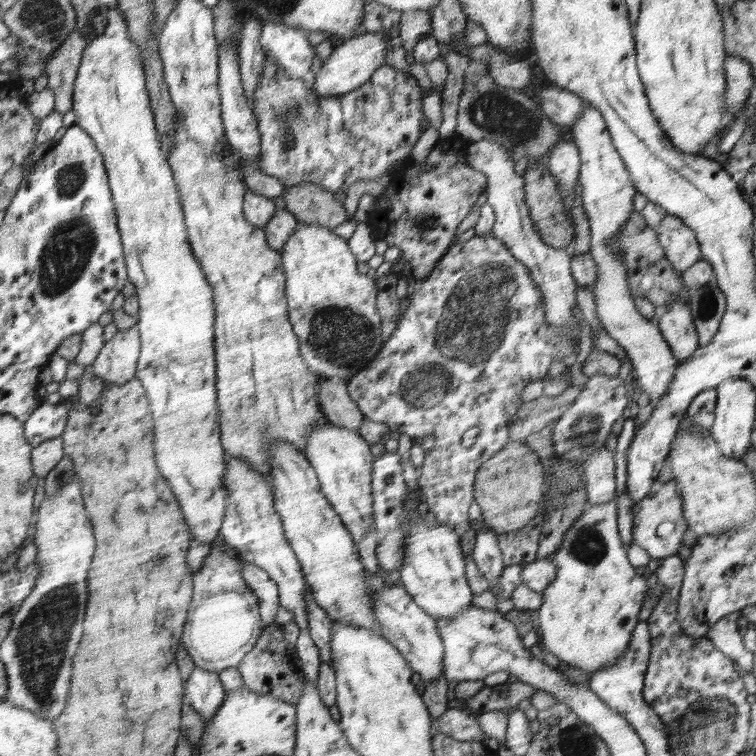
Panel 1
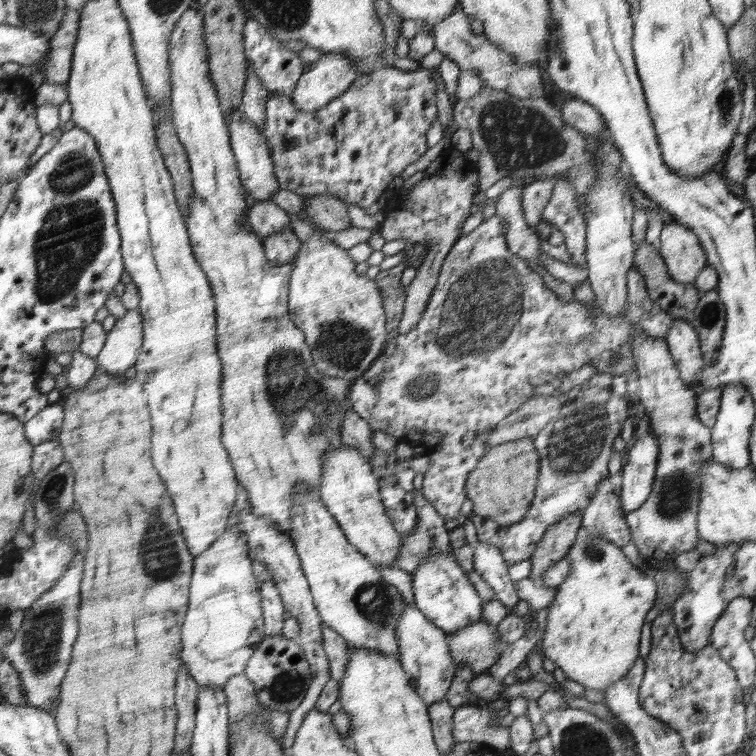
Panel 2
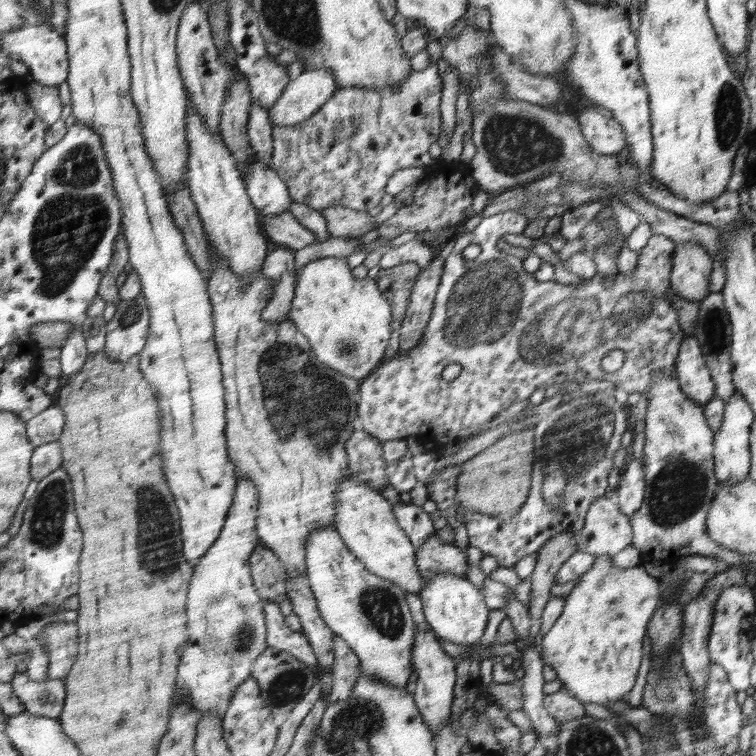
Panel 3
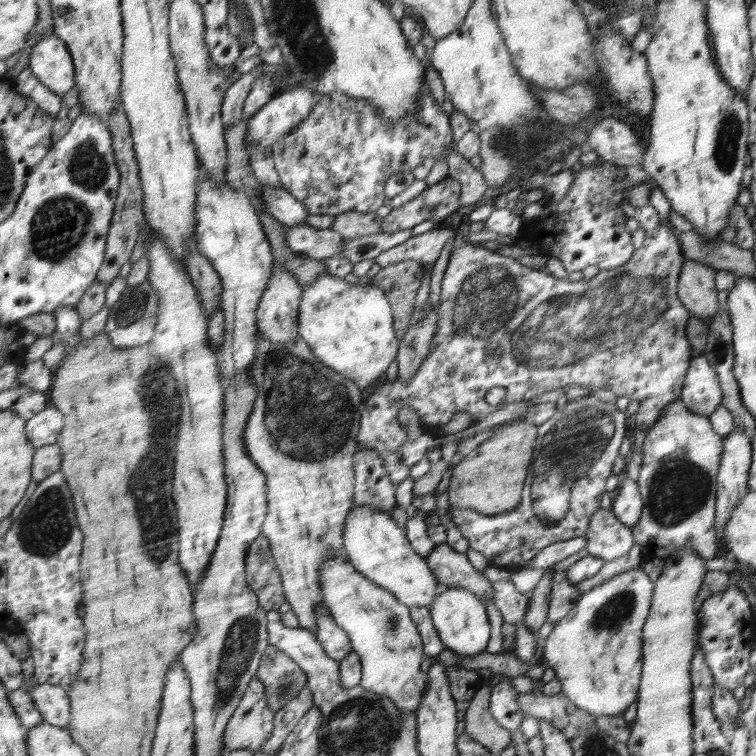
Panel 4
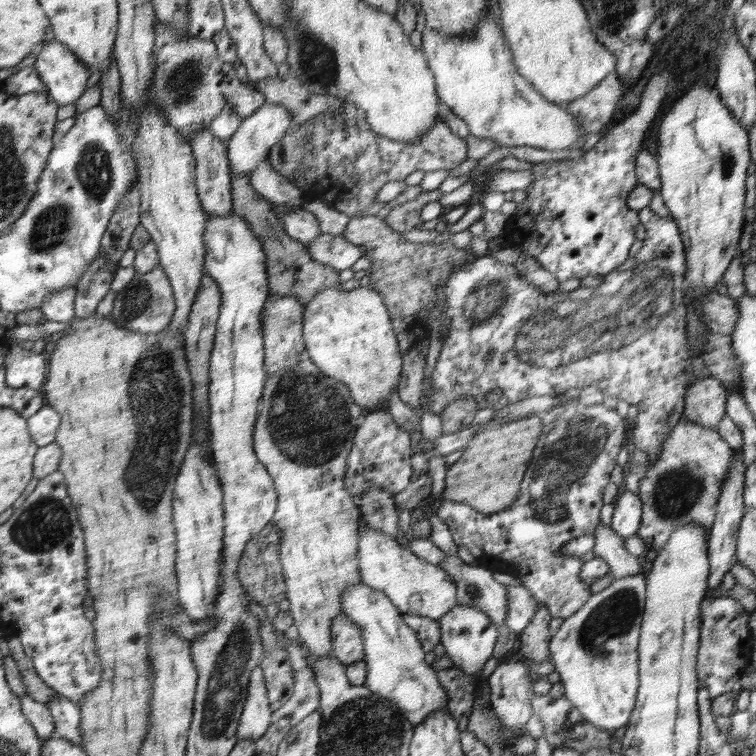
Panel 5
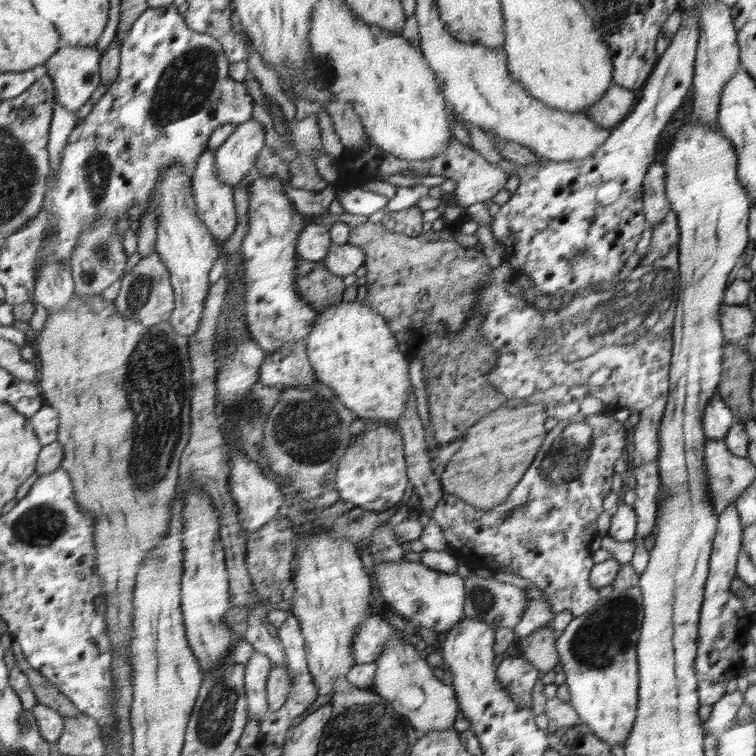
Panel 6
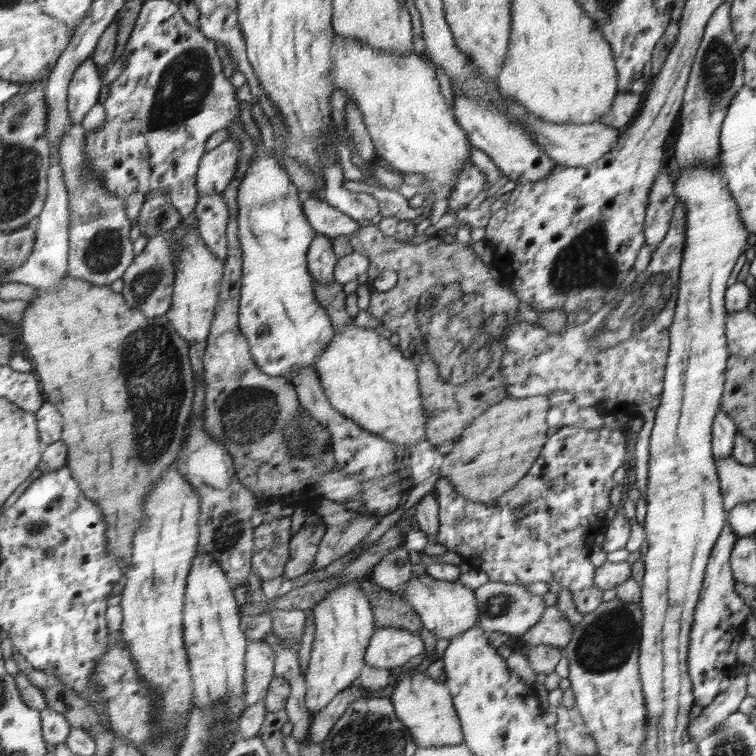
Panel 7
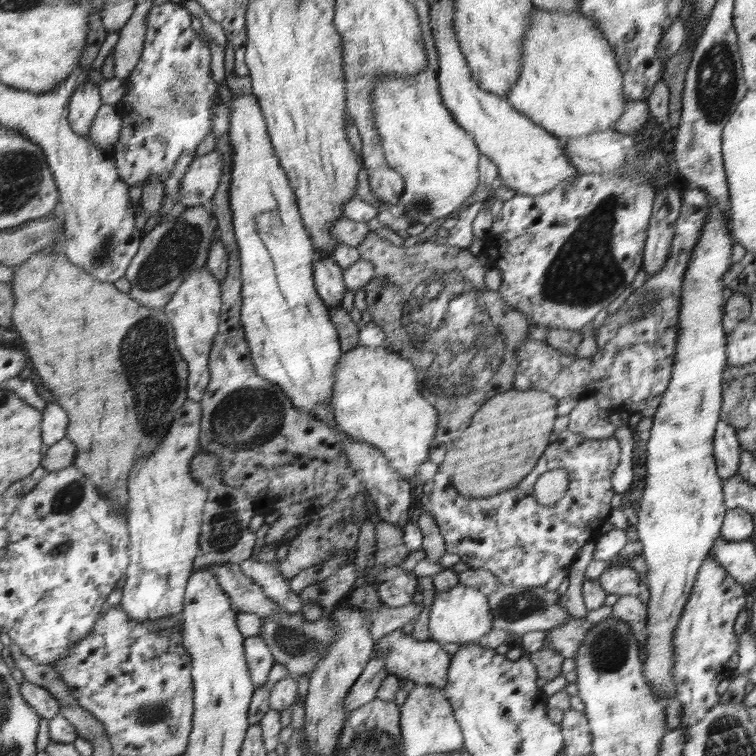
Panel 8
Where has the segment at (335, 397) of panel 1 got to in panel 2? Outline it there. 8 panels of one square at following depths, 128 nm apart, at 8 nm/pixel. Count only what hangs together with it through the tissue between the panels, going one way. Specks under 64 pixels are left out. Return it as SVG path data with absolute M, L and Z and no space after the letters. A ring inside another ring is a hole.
M352 408L347 412L340 429L342 434L341 442L344 445L352 445L360 449L364 456L370 459L376 450L372 444L372 430L370 426Z

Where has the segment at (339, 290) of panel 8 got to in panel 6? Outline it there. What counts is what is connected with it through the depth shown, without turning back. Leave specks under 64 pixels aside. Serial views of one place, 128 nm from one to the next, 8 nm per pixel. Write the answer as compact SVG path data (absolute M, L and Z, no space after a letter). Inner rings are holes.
M308 221L307 226L304 227L303 234L300 234L299 257L302 257L304 260L324 264L324 257L326 257L330 245L329 226Z

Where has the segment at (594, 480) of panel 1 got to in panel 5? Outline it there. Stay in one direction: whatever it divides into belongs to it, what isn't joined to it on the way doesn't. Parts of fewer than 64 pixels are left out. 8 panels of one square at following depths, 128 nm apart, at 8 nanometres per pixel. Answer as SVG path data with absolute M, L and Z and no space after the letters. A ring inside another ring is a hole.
M601 521L600 527L596 527L596 531L594 531L593 552L596 557L608 562L609 574L613 579L636 575L641 570L641 558L628 553L624 547L626 539L616 533L611 526L605 526Z

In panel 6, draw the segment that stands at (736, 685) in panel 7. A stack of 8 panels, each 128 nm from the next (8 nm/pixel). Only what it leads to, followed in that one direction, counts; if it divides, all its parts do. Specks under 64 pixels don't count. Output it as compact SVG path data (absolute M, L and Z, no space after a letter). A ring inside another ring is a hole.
M735 690L728 696L723 696L718 703L713 704L710 717L704 721L704 736L719 737L733 726L738 709L743 704L742 692Z

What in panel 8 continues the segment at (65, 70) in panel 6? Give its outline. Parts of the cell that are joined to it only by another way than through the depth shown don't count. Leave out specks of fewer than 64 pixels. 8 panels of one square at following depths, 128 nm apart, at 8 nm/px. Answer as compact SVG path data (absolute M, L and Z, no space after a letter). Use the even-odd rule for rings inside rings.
M87 79L71 96L69 119L74 131L89 136L90 123L102 105L96 83Z

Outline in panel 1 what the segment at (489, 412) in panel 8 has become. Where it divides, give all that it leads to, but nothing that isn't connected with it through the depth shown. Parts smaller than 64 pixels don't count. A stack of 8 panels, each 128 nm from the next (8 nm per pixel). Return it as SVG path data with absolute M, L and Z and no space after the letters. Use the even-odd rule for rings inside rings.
M510 441L480 468L474 484L474 499L481 508L480 521L497 534L519 531L542 507L547 470L540 456L524 442Z

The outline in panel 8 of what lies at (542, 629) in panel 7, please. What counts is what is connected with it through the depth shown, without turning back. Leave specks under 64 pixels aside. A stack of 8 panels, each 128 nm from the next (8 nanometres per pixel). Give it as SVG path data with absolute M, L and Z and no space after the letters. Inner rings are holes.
M570 616L570 619L566 619L563 624L546 630L542 634L545 634L546 644L550 649L558 651L562 656L574 659L582 639L593 624L585 618L579 619Z

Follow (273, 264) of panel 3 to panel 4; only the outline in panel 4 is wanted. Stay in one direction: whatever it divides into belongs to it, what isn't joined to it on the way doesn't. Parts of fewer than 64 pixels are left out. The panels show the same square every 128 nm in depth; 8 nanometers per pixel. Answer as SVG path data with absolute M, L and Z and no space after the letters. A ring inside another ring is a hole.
M284 265L276 267L276 271L272 271L267 290L264 291L258 306L257 326L258 332L270 339L274 346L279 345L280 342L294 341L299 336L298 309L300 308L302 291L302 285L296 281L296 277L288 269L284 269Z

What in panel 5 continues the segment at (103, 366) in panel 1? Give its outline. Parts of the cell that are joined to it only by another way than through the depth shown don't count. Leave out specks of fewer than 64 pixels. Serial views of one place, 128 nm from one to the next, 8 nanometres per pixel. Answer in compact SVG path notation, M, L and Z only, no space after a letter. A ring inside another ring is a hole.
M158 264L146 274L135 274L125 288L117 292L109 316L120 328L131 329L140 334L158 334L171 324L175 314L175 295L170 278Z

